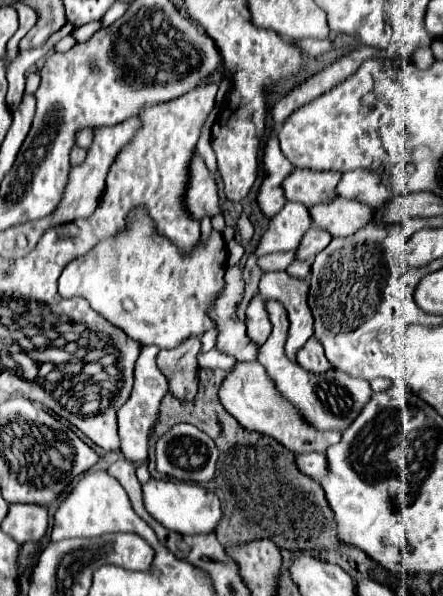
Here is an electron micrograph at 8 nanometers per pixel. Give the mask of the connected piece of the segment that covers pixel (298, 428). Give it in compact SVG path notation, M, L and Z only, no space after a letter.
M257 361L255 363L237 363L225 375L217 397L219 397L221 405L225 407L225 411L231 413L243 429L257 431L257 433L263 433L267 437L273 437L275 441L283 443L283 447L287 447L295 455L309 453L309 451L325 453L325 449L329 445L333 445L341 439L339 431L323 431L321 433L321 431L315 431L313 427L309 427L299 417L297 409L293 409L293 405L287 403L287 399L281 397L281 393L275 389L273 379L265 373L265 369Z

